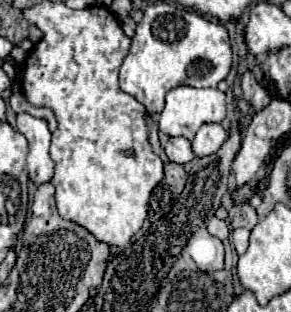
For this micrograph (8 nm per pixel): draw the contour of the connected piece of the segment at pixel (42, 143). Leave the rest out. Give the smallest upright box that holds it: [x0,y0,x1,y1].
[16,114,54,184]

